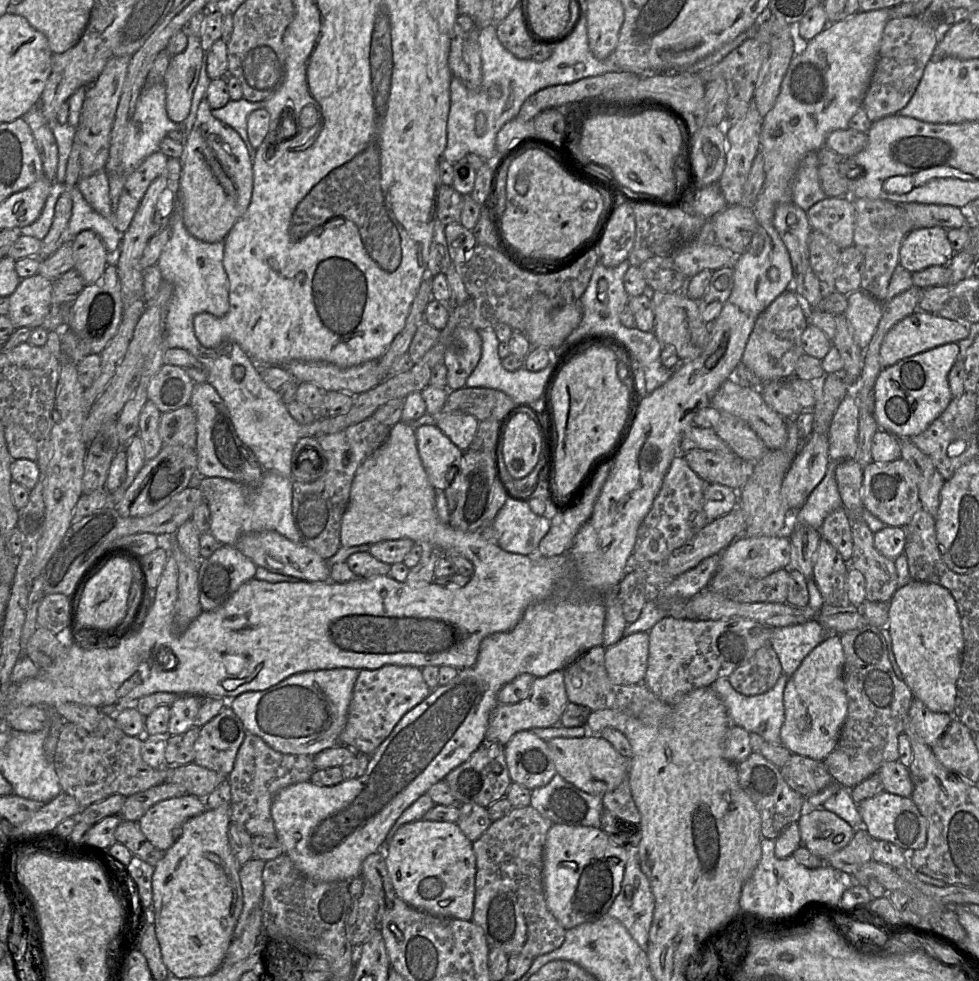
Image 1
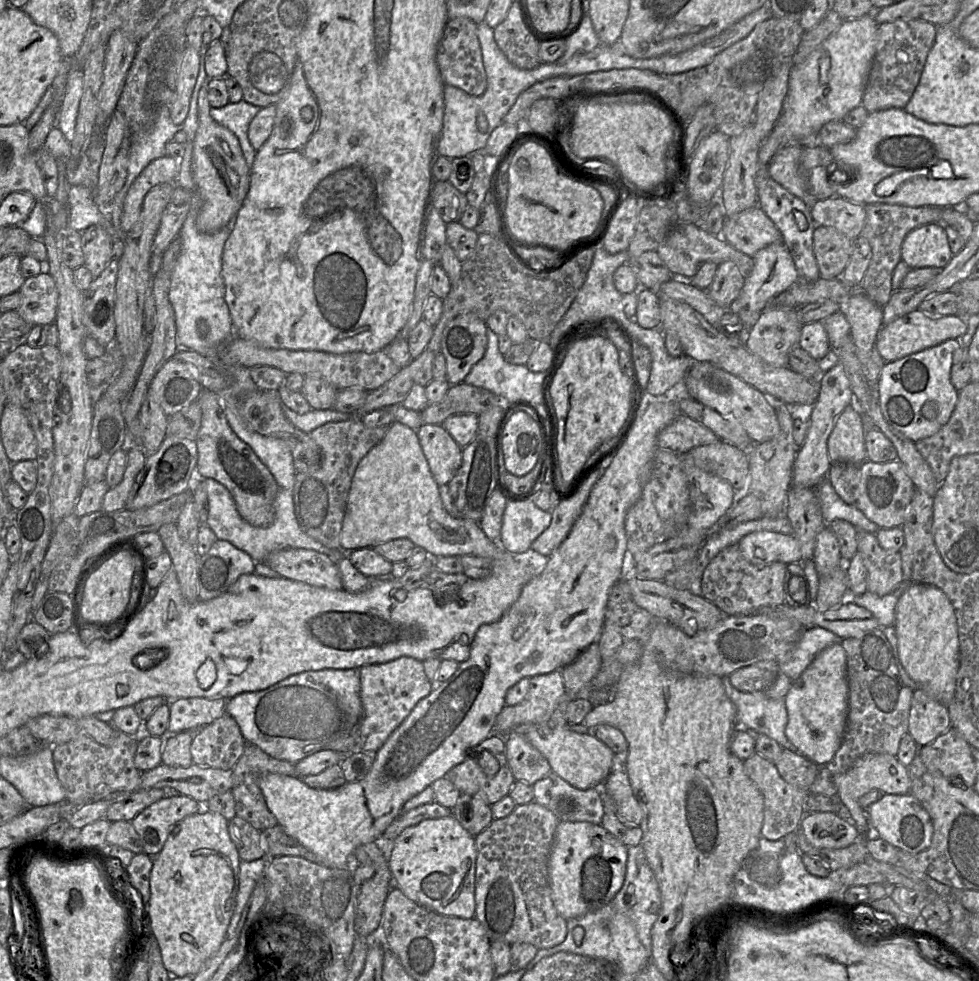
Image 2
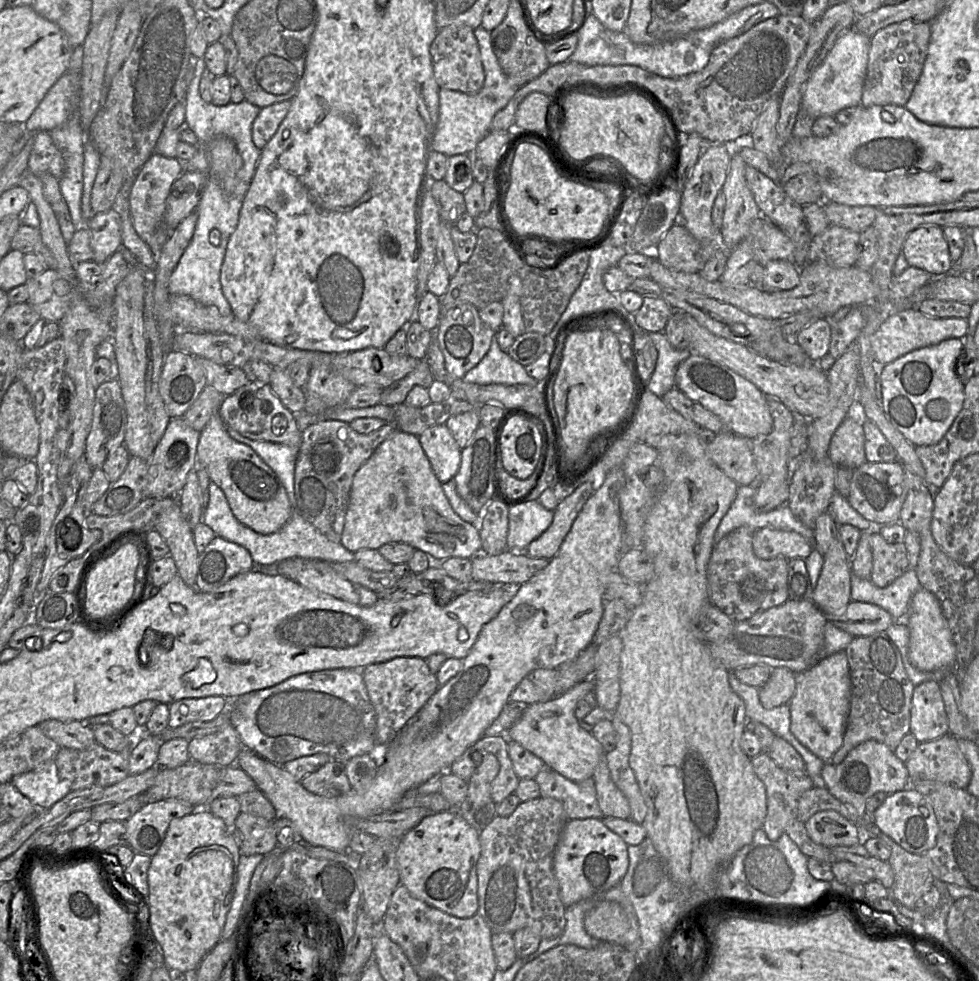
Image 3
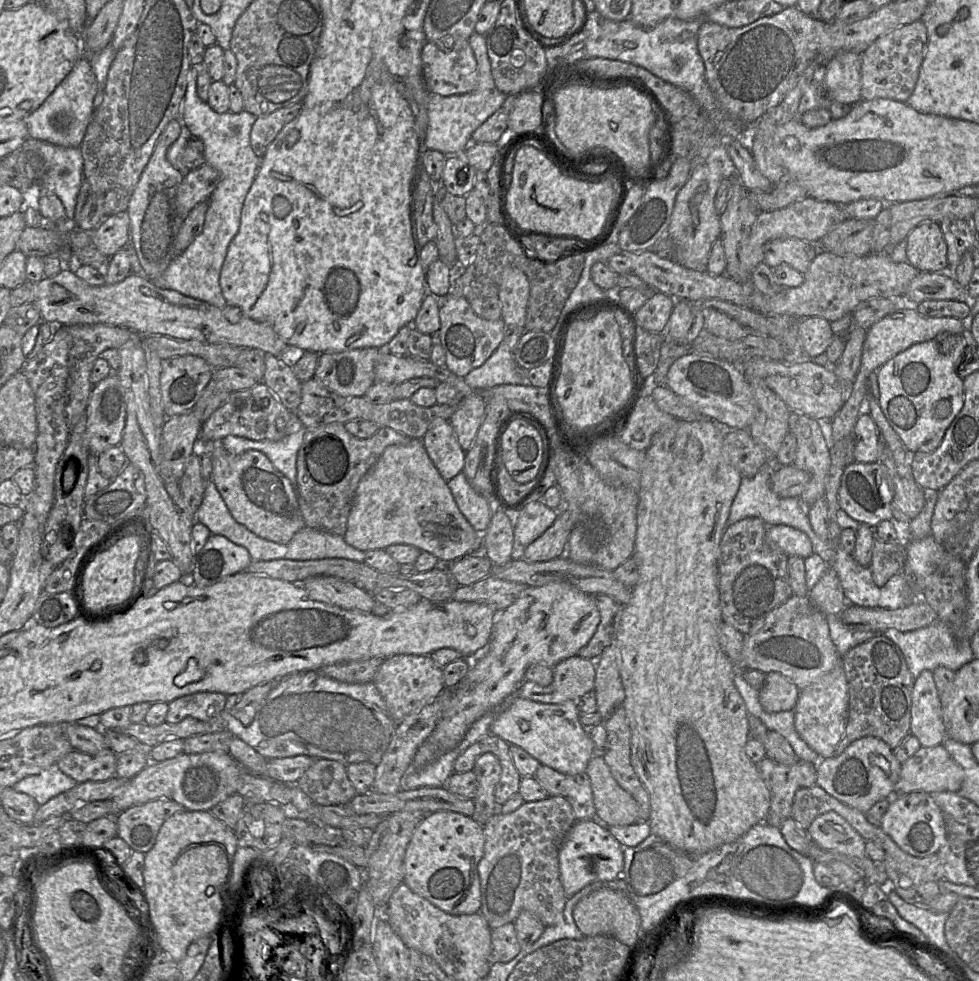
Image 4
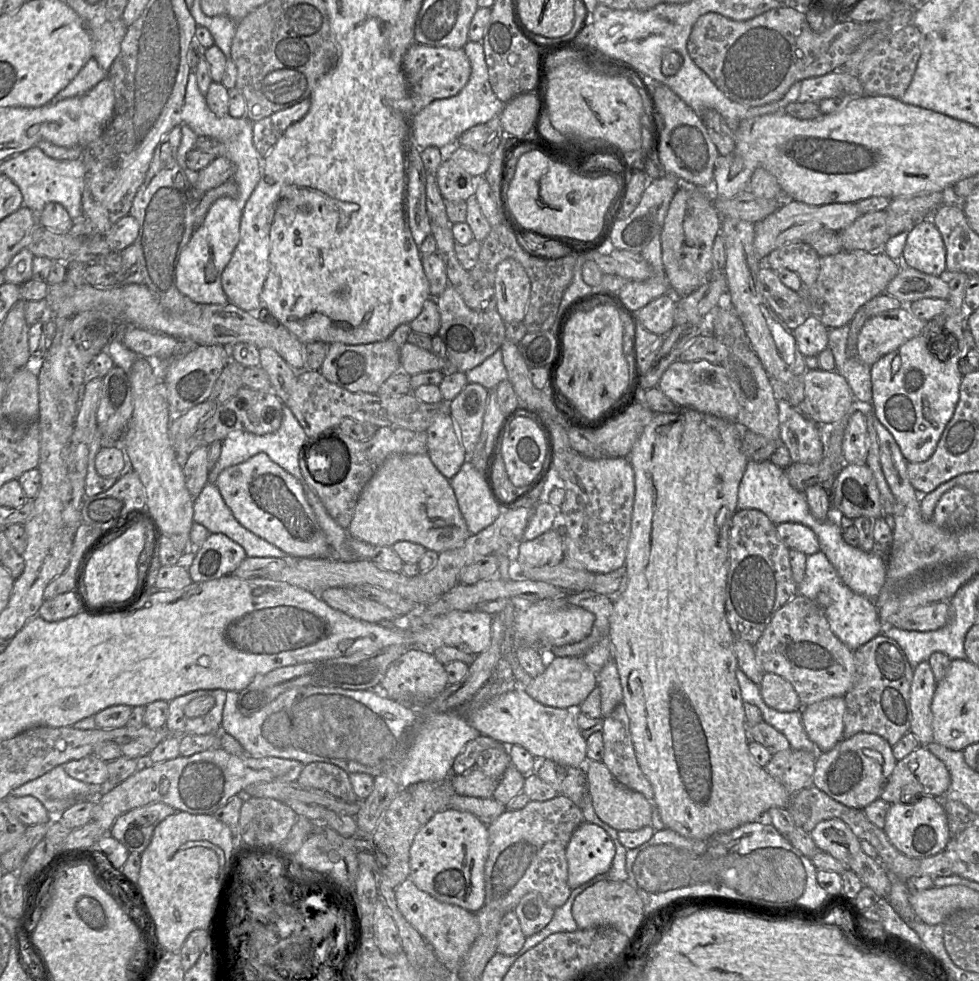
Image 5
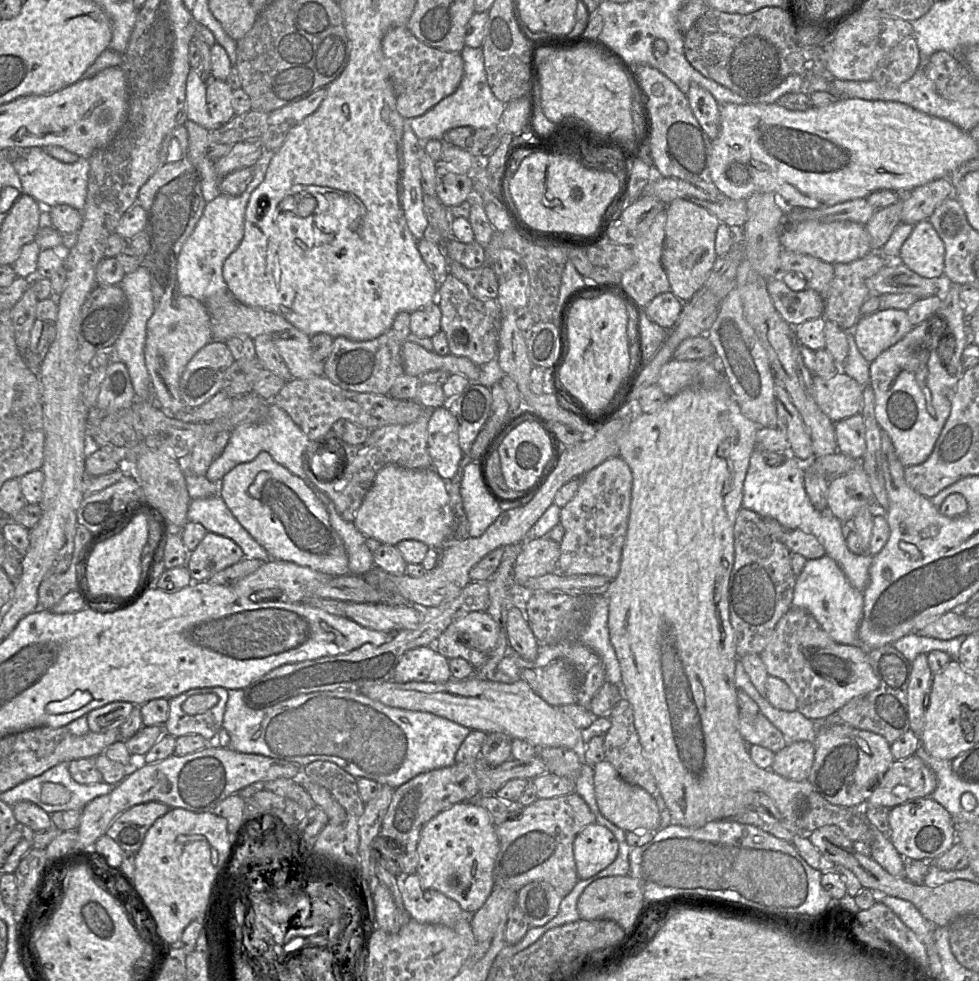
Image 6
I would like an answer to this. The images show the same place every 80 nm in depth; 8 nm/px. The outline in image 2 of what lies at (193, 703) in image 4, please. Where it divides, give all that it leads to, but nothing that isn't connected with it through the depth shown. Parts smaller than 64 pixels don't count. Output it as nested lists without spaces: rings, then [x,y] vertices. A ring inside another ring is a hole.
[[[179,698],[169,702],[169,734],[197,731],[226,712],[226,702],[231,698]]]

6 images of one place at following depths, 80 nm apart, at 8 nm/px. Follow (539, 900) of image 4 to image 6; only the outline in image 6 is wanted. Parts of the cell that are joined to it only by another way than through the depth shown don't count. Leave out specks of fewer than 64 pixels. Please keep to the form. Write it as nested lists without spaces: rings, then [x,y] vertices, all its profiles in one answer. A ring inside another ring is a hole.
[[[576,792],[537,799],[526,806],[517,817],[496,827],[499,852],[493,869],[495,887],[519,891],[530,882],[544,881],[564,898],[579,880],[573,854],[574,839],[584,827],[593,823],[594,814]]]

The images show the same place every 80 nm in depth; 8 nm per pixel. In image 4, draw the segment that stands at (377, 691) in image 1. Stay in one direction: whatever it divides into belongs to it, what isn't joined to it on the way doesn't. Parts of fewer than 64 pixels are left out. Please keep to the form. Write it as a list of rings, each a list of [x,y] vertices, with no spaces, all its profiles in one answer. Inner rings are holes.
[[[398,654],[388,657],[384,659],[372,682],[396,723],[429,704],[445,688],[443,670],[434,663],[430,655]]]

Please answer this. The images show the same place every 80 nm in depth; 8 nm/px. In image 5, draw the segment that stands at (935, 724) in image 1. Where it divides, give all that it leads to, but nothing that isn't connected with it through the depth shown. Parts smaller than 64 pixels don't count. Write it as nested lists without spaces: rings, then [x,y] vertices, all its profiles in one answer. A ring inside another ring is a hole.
[[[927,661],[920,662],[913,669],[910,687],[910,732],[915,735],[920,745],[933,742],[932,699],[936,689],[936,680]]]

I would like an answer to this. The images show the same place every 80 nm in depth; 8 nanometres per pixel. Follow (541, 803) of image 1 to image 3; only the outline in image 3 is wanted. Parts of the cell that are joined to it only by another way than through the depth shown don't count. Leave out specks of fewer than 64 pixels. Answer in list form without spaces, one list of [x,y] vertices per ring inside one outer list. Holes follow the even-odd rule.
[[[545,767],[534,780],[542,798],[553,798],[563,804],[568,820],[604,817],[597,802],[592,778],[575,782]]]

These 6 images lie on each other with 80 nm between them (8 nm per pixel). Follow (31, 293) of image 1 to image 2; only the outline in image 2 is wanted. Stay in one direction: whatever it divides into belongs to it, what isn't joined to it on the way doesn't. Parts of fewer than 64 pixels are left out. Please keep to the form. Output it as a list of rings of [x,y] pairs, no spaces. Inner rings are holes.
[[[44,269],[40,274],[26,278],[21,288],[19,315],[31,326],[48,326],[55,322],[59,293],[51,274]]]

